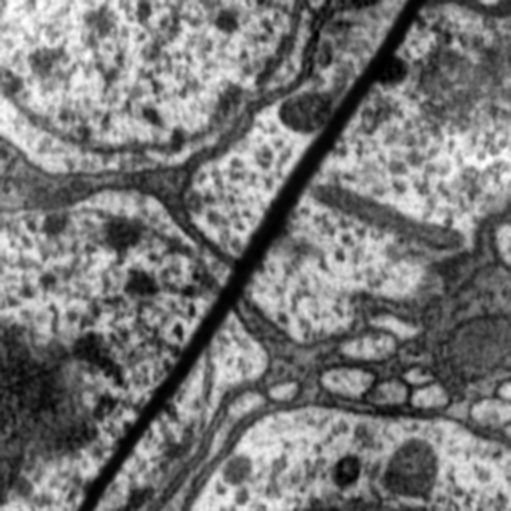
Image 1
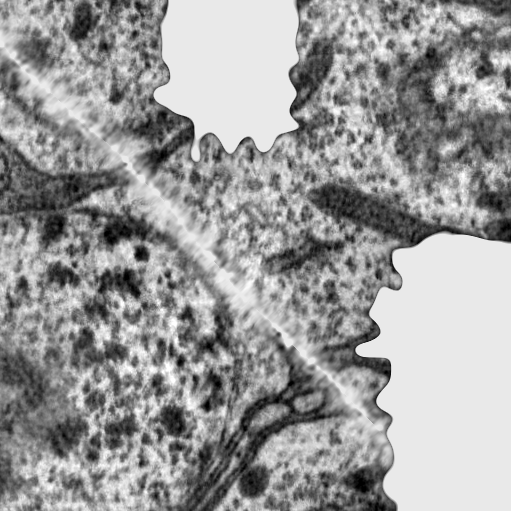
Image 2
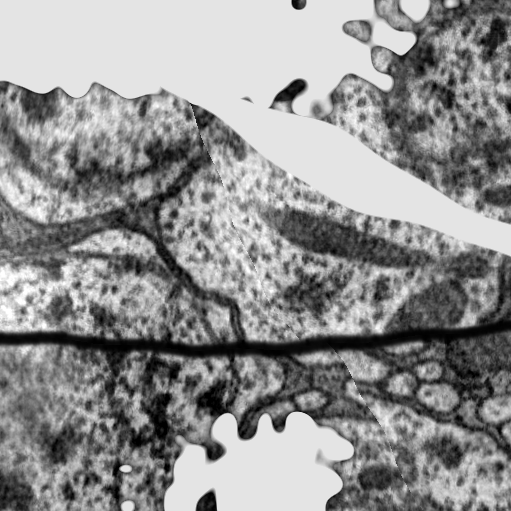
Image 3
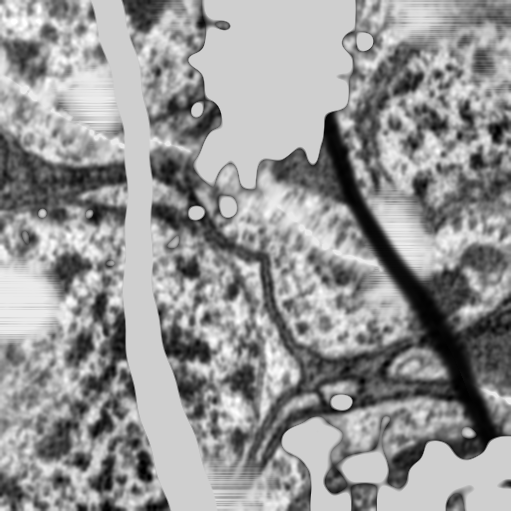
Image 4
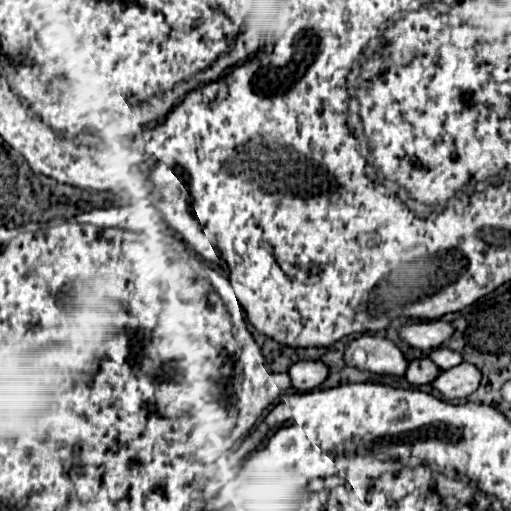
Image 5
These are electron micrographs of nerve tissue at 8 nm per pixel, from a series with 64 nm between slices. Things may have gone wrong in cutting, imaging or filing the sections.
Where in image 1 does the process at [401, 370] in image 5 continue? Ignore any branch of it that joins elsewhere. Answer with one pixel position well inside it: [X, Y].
[340, 382]

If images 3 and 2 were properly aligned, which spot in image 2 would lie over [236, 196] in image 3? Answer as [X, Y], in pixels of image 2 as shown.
[245, 173]

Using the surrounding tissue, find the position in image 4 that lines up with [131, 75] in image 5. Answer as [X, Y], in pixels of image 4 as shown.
[163, 82]

